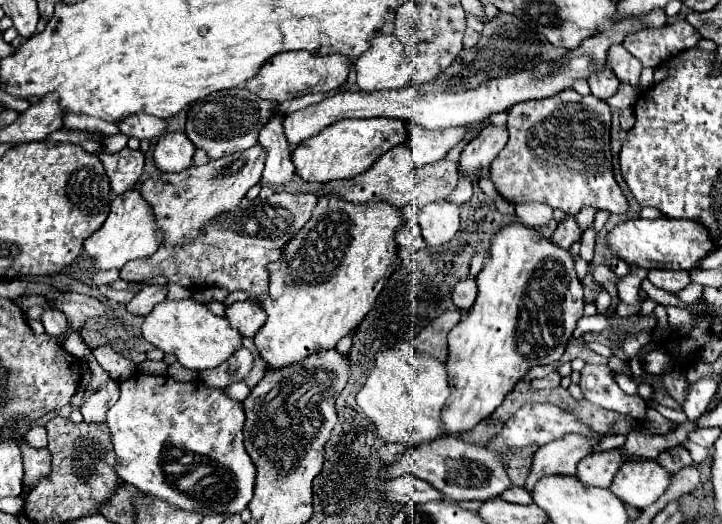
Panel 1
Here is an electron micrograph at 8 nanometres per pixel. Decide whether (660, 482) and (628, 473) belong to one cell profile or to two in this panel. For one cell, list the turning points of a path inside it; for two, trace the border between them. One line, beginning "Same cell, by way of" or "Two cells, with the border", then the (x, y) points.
Same cell, by way of (656, 485)

